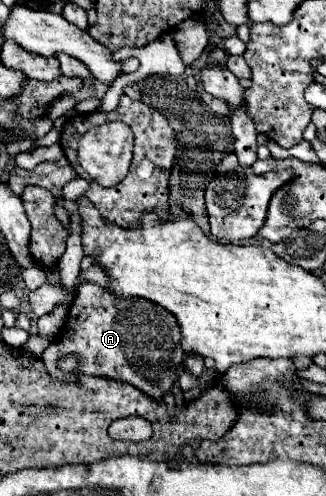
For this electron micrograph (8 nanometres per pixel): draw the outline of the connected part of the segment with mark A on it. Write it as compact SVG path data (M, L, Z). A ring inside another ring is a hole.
M86 280L78 286L70 310L72 314L68 312L62 338L56 338L40 356L54 380L64 380L62 372L56 368L56 360L74 352L80 356L80 370L84 374L128 382L154 402L162 402L164 394L172 392L186 356L180 344L180 326L172 312L146 298L124 300Z

